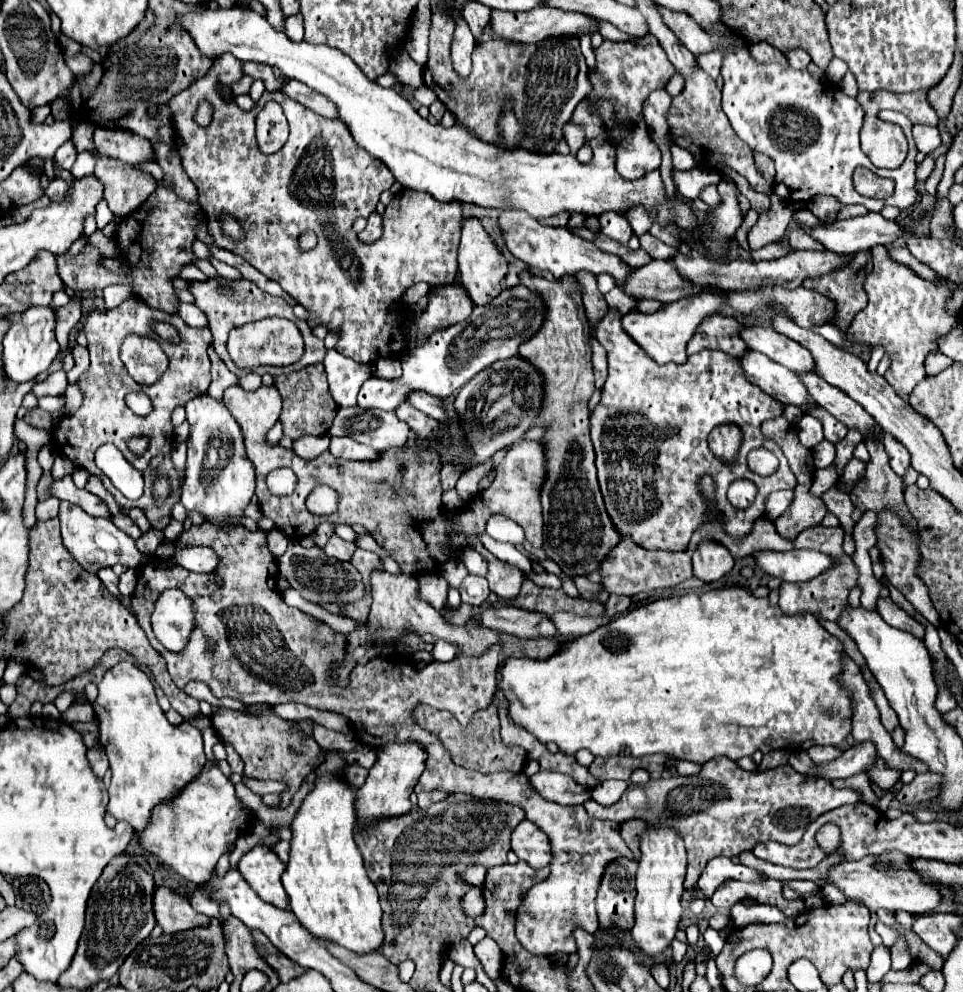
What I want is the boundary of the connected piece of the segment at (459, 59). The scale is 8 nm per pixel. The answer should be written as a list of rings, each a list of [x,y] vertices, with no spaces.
[[[466,21],[456,23],[456,31],[454,31],[454,39],[452,39],[452,63],[454,69],[458,71],[458,75],[466,77],[470,75],[470,67],[472,67],[472,51],[474,51],[474,35],[468,27]]]

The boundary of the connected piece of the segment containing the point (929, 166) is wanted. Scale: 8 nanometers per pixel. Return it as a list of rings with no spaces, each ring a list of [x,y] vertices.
[[[926,157],[922,163],[918,163],[918,167],[916,167],[916,181],[924,181],[930,173],[932,173],[932,169],[934,169],[934,159],[930,159],[930,157]]]

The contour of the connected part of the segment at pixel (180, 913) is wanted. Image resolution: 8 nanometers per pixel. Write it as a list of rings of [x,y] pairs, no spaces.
[[[166,887],[154,891],[154,917],[164,933],[184,931],[184,927],[198,927],[198,923],[206,923],[206,917],[196,913],[182,893]]]

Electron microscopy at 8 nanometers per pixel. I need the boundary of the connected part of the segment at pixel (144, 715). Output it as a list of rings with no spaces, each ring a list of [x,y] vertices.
[[[118,663],[112,669],[106,671],[102,681],[98,683],[98,697],[92,703],[98,725],[100,725],[100,745],[106,749],[110,769],[112,769],[112,785],[108,789],[108,807],[106,811],[116,817],[116,821],[130,823],[136,831],[142,831],[146,827],[146,819],[150,817],[150,811],[154,803],[162,803],[162,799],[170,799],[178,787],[184,787],[190,783],[190,779],[196,779],[202,765],[206,763],[202,733],[192,727],[190,723],[172,725],[164,711],[160,709],[154,693],[154,685],[150,677],[138,669],[134,663]]]

